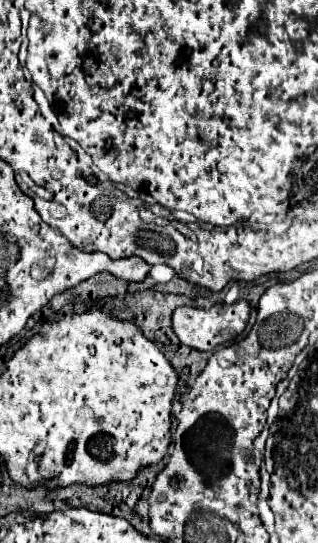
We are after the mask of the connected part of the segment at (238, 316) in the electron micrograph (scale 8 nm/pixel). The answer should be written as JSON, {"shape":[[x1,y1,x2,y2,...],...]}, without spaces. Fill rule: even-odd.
{"shape":[[239,300,235,304,229,304,229,306,227,304,215,304,209,310,183,306,183,308,177,308,173,312,173,330,185,346,195,348,195,350,213,350,215,346,237,338,245,330,247,320,249,320,249,312,251,312,251,308,245,300]]}

